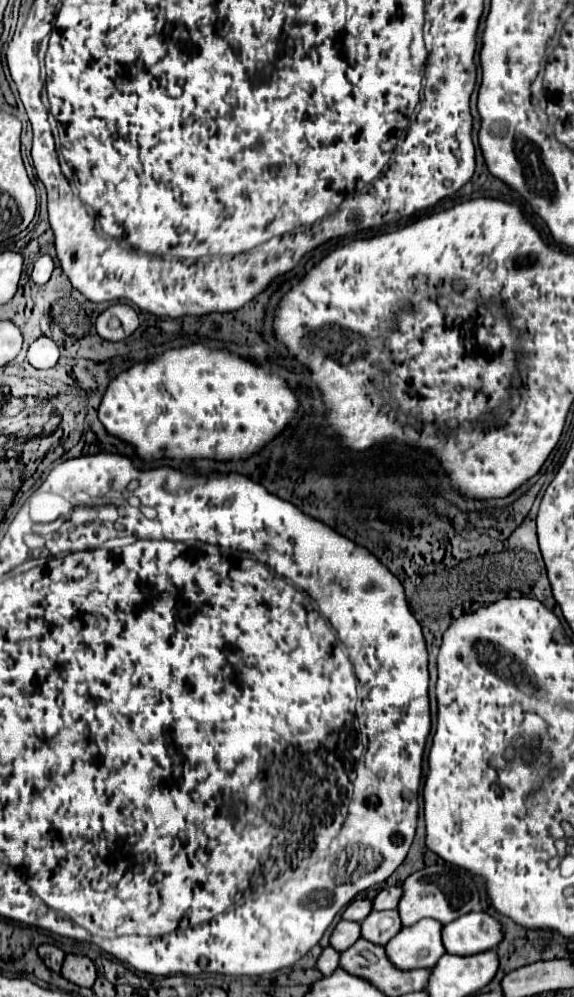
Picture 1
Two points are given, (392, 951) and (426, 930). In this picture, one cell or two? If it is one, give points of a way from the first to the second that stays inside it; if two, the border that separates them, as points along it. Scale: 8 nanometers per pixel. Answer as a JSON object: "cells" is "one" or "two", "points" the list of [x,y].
{"cells":"one","points":[[407,941]]}

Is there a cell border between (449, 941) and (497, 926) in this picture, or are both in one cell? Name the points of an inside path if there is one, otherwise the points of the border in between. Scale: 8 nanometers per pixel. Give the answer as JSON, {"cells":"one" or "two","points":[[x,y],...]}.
{"cells":"one","points":[[458,945],[486,940]]}

